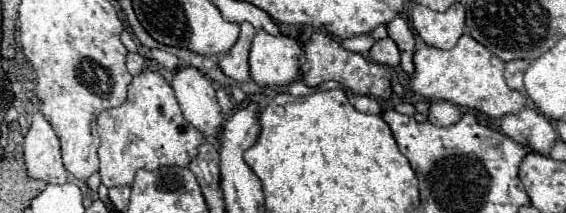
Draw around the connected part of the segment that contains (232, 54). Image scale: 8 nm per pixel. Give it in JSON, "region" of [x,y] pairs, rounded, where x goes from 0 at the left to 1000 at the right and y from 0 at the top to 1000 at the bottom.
{"region":[[[426,108],[426,155],[419,202],[390,258],[387,277],[387,315],[390,333],[415,371],[415,380],[440,380],[440,230],[443,230],[443,192],[447,192],[451,136],[443,108]]]}

